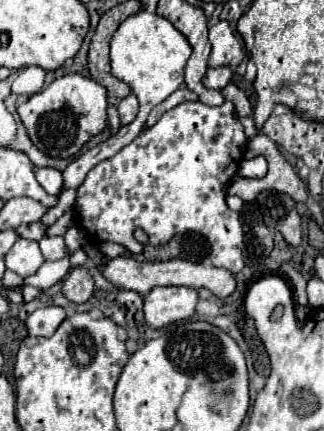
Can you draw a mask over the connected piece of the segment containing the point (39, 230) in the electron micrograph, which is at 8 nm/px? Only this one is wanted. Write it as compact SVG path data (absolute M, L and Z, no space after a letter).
M32 223L32 225L22 225L22 227L18 227L16 231L18 231L18 235L20 237L24 237L24 239L32 239L32 241L40 241L44 235L46 235L46 225L42 225L42 223Z

